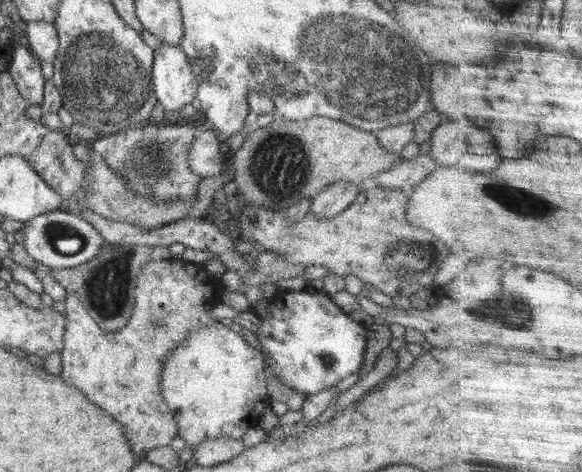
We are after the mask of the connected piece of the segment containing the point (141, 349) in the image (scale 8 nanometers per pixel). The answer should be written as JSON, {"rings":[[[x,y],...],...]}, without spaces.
{"rings":[[[174,258],[150,259],[140,269],[135,289],[134,308],[126,326],[111,334],[105,334],[100,325],[87,313],[84,305],[80,304],[79,298],[67,292],[64,300],[66,326],[63,349],[60,351],[62,362],[60,374],[66,382],[72,382],[74,386],[78,386],[90,400],[98,402],[100,408],[114,414],[114,418],[126,426],[128,438],[136,453],[143,454],[156,447],[168,446],[178,436],[178,423],[160,391],[162,366],[168,354],[176,346],[180,346],[194,330],[202,326],[210,326],[216,321],[210,317],[208,310],[221,302],[224,290],[221,279],[212,277],[203,265]]]}

